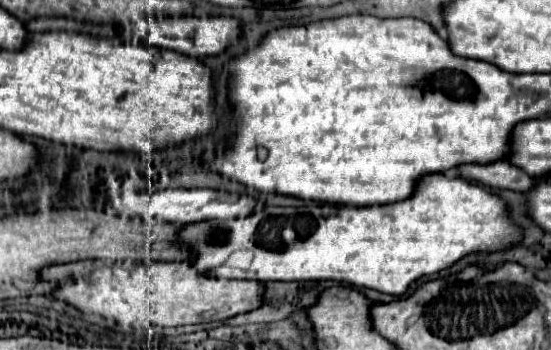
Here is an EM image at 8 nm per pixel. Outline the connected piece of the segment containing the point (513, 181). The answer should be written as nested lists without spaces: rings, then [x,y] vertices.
[[[493,162],[493,164],[465,164],[459,166],[463,178],[477,180],[485,186],[497,188],[497,190],[517,190],[527,192],[531,188],[533,176],[527,176],[527,172],[519,172],[519,168],[511,168],[507,162]]]

